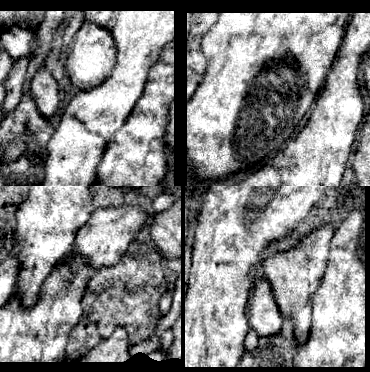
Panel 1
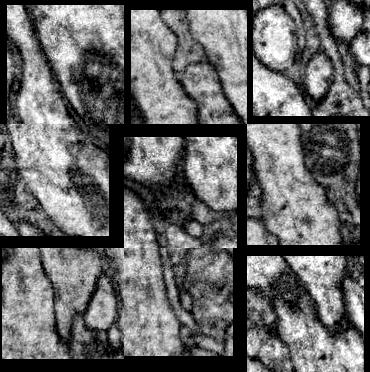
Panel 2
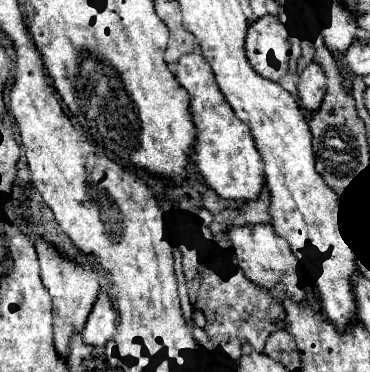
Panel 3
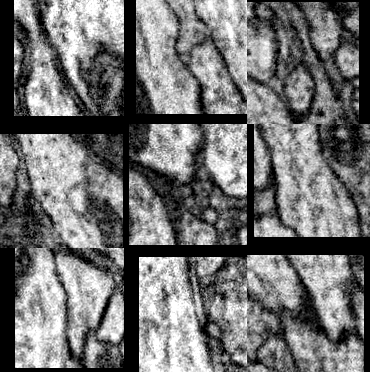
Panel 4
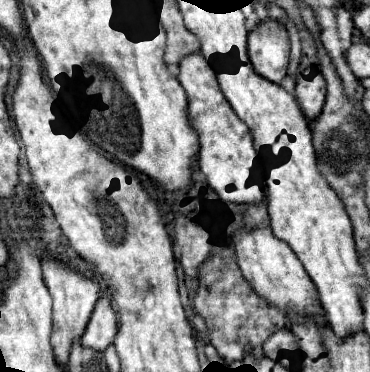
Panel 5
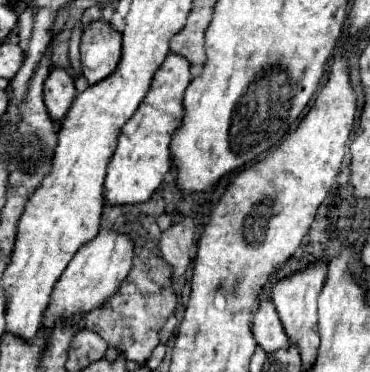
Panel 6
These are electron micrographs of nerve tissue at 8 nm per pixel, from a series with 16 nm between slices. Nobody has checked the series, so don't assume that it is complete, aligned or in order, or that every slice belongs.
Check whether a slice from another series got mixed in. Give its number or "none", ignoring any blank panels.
none

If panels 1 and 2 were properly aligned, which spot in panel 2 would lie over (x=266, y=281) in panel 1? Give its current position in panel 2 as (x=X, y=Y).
(x=100, y=273)

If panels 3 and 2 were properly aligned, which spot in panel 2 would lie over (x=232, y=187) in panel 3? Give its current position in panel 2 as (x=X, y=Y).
(x=222, y=200)

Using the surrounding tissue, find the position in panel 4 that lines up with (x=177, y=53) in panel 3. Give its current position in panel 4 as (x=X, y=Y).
(x=189, y=43)

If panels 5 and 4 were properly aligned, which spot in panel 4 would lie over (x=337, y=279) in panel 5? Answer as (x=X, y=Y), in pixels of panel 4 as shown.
(x=331, y=286)

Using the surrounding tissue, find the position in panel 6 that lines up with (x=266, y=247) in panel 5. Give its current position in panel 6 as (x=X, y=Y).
(x=103, y=247)

